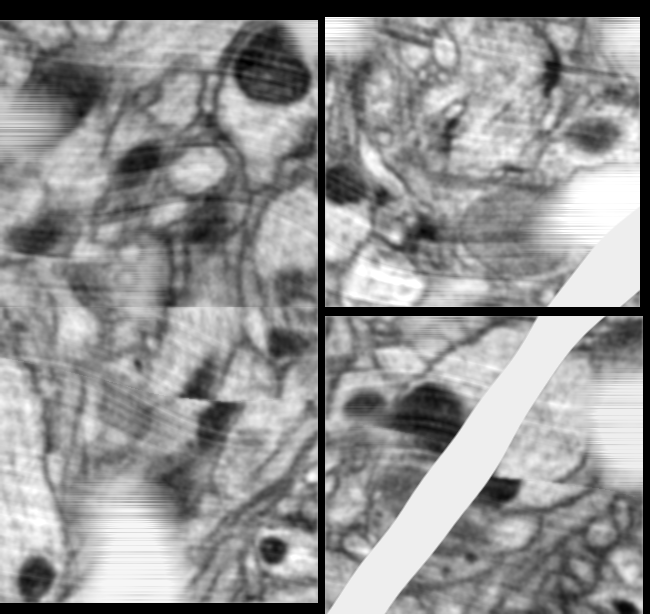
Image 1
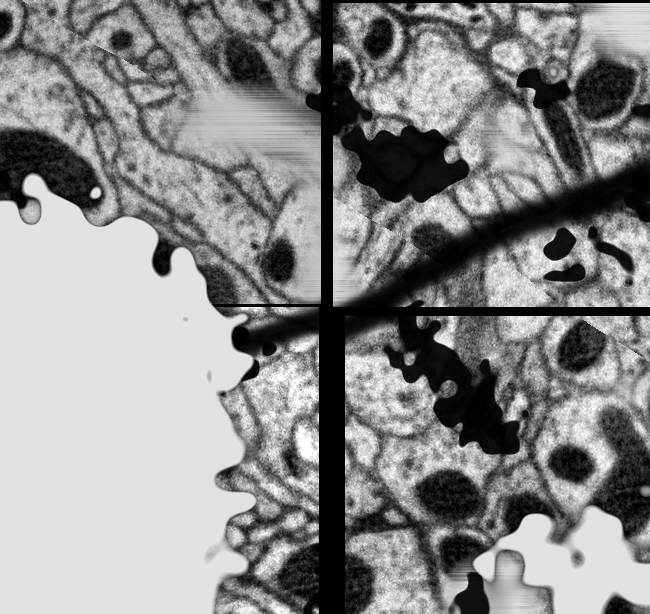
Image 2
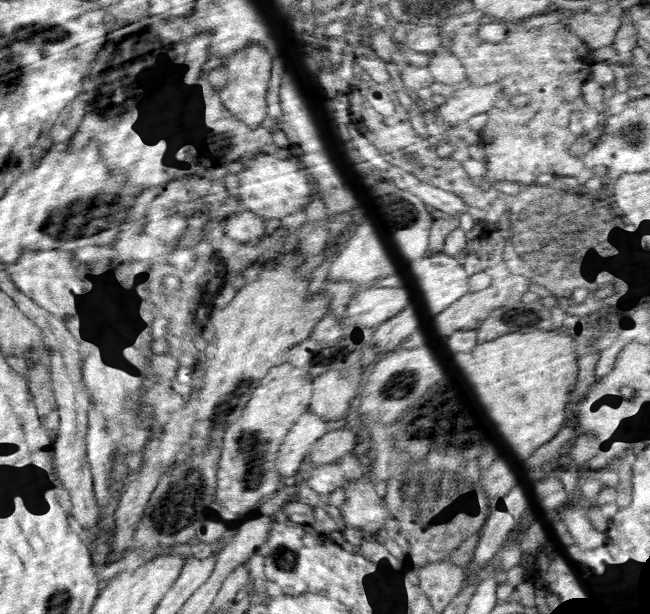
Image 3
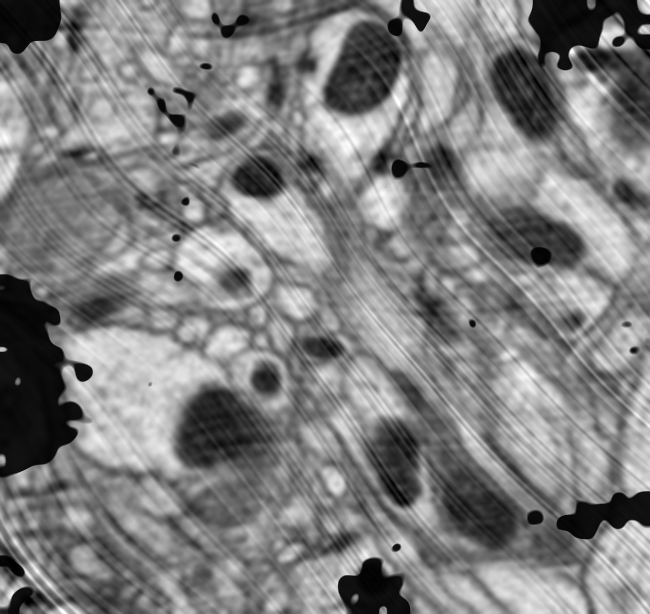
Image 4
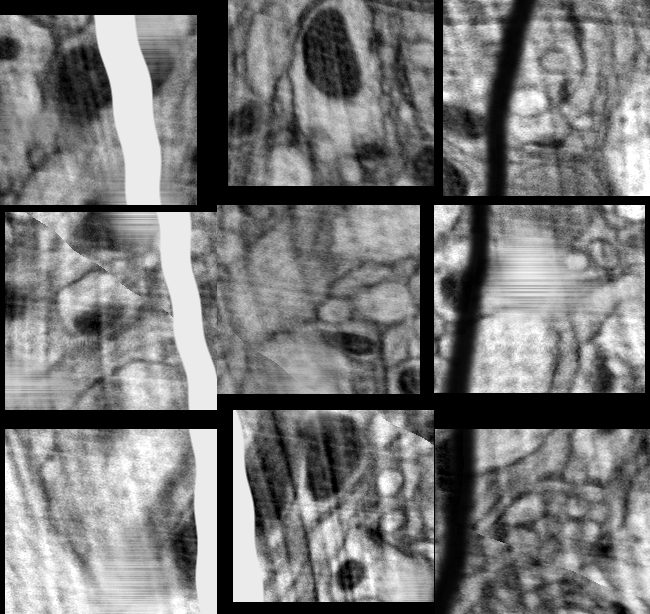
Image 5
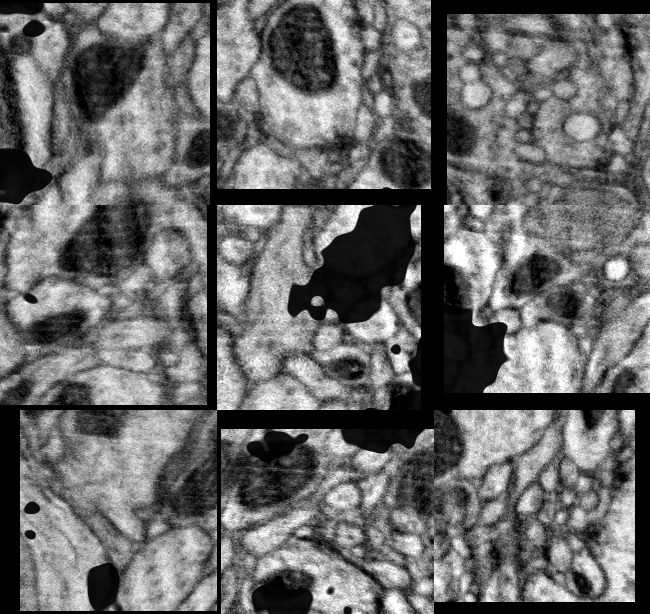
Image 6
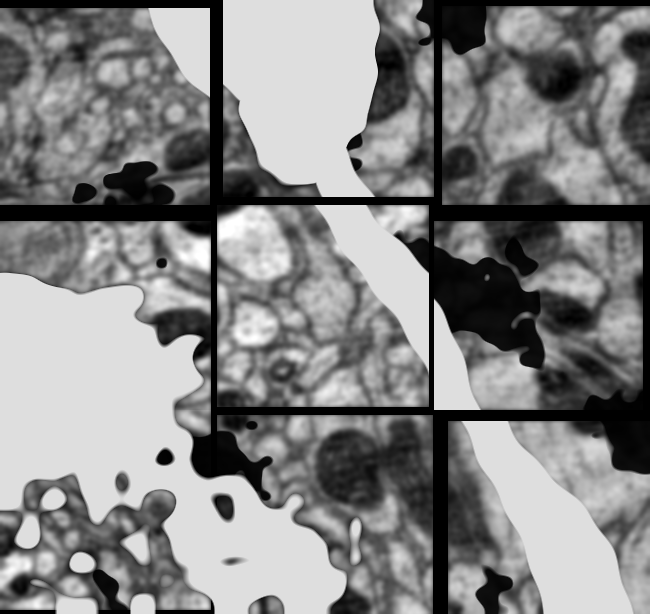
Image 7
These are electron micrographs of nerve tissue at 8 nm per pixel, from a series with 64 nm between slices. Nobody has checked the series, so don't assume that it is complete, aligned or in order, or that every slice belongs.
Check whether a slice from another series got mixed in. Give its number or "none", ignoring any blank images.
2

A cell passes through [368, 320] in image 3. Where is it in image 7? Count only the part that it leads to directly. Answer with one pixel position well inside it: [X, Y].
[255, 326]

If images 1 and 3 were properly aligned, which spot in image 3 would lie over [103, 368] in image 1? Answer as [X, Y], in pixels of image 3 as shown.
[133, 400]

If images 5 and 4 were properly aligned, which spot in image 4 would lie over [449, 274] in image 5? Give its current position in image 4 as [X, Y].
[242, 265]

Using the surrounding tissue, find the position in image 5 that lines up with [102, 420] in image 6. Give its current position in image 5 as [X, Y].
[103, 437]

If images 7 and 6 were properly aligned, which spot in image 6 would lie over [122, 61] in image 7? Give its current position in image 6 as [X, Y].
[549, 43]

